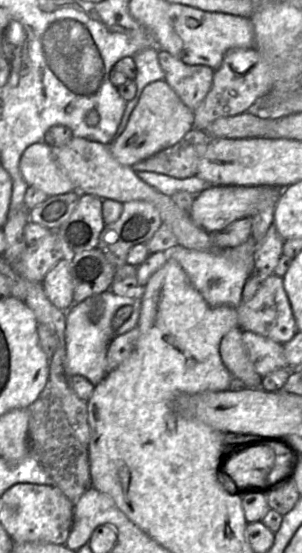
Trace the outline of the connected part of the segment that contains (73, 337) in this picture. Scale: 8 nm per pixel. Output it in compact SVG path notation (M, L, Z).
M137 287L136 295L118 296L110 290L89 297L78 304L73 304L66 311L66 358L68 371L72 376L81 375L93 385L98 385L108 374L107 351L111 340L114 338L112 319L116 312L123 306L133 305L131 316L115 332L115 336L125 334L137 327L141 306L137 302L139 292L144 287Z

